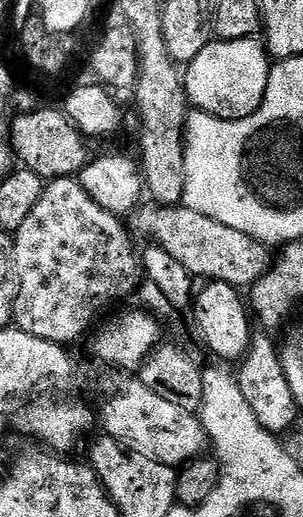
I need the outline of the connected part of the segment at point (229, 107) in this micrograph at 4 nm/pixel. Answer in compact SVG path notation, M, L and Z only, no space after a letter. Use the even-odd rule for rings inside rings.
M244 37L238 41L214 39L207 47L203 47L203 51L199 51L199 55L195 55L193 61L188 62L183 73L185 94L189 96L194 110L210 113L224 121L247 119L247 115L251 115L263 103L270 68L271 58L260 40L253 37Z

